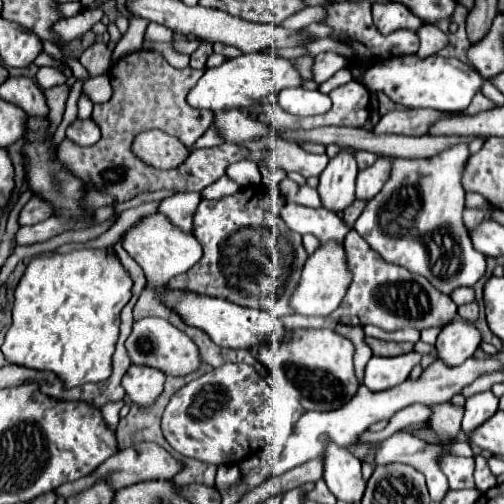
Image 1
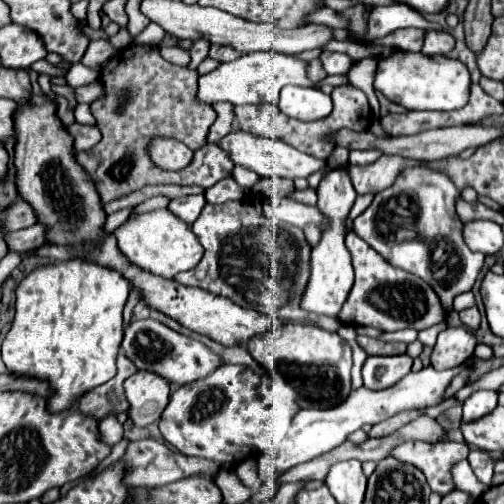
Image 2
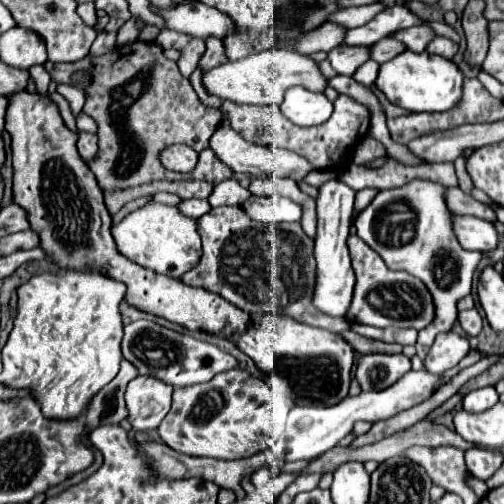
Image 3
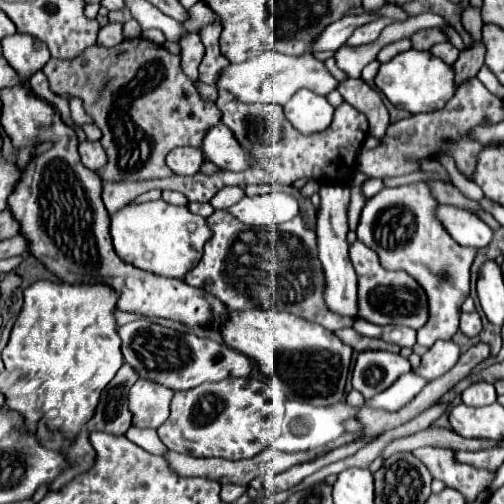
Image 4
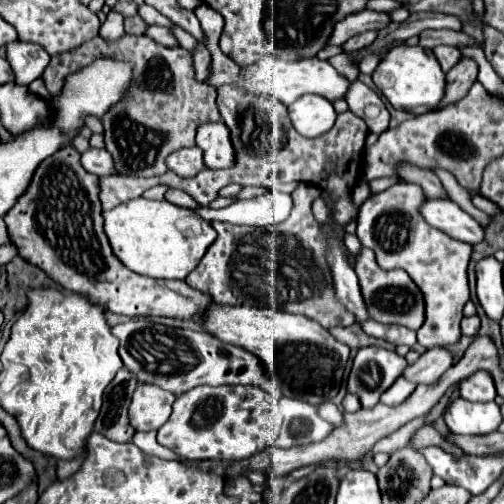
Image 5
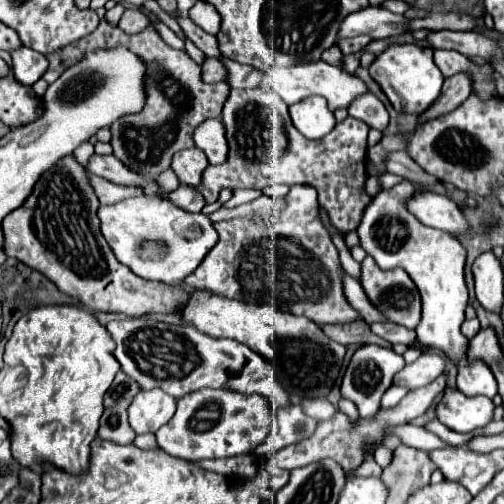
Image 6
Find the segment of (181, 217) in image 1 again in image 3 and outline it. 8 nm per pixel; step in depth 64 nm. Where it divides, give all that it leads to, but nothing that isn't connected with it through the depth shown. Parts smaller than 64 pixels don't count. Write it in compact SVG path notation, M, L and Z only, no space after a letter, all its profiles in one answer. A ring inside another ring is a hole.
M192 198L192 200L182 200L182 202L178 204L178 208L180 208L180 212L182 212L184 216L188 216L188 218L200 218L202 214L206 214L206 212L210 210L210 204L208 204L206 200L196 200L196 198Z

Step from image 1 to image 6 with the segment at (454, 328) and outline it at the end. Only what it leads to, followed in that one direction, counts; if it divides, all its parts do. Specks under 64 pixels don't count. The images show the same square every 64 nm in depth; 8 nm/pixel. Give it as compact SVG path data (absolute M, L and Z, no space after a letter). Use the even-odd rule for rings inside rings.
M424 350L414 364L406 364L394 378L394 384L406 386L408 390L420 388L436 380L446 368L446 356L436 350Z

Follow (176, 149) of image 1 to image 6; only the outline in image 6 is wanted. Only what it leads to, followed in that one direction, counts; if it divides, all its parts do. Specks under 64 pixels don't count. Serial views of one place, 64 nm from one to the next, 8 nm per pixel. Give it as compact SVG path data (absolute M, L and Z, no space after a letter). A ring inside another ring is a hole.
M198 148L176 152L176 156L172 158L172 170L176 172L178 180L188 186L196 186L200 182L200 176L206 166L208 166L208 160L204 152L200 152Z

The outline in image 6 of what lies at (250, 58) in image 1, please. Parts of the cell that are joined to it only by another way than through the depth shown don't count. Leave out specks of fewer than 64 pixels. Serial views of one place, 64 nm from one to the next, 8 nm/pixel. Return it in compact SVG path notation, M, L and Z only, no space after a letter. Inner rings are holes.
M316 60L316 62L302 62L302 64L296 64L296 66L290 66L290 68L280 68L280 66L272 66L272 68L266 68L262 70L262 84L260 84L262 90L270 90L270 92L276 92L288 106L308 98L308 96L324 96L328 100L328 106L330 110L336 110L336 108L348 108L350 102L360 96L362 92L366 92L366 84L356 78L356 76L350 76L346 74L344 70L324 62L324 60Z

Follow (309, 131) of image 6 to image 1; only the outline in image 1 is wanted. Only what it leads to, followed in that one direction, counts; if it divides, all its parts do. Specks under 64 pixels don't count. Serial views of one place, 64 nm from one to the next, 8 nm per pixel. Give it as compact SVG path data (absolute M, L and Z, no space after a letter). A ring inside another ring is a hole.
M298 86L298 88L284 88L280 92L280 108L296 116L324 114L330 110L330 106L332 106L330 96L318 90L306 90Z

